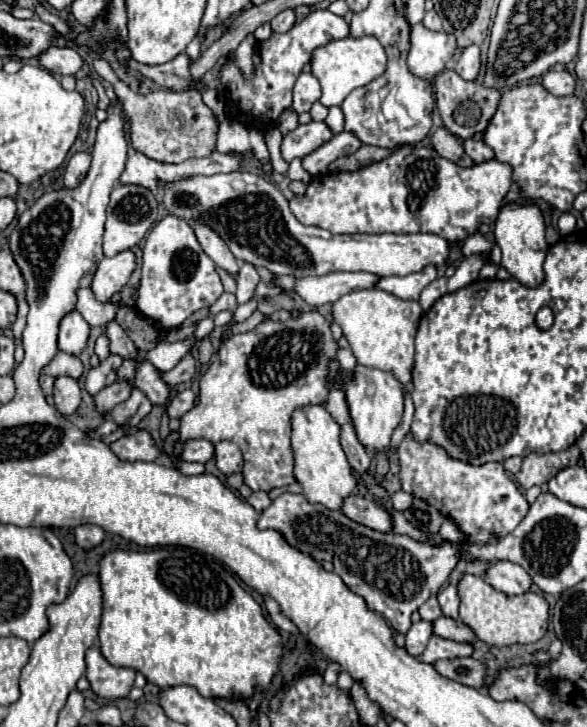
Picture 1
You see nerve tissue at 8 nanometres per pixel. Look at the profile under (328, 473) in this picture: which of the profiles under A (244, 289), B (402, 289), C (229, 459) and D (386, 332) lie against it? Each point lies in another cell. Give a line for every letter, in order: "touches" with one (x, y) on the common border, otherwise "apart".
A: apart
B: apart
C: apart
D: apart

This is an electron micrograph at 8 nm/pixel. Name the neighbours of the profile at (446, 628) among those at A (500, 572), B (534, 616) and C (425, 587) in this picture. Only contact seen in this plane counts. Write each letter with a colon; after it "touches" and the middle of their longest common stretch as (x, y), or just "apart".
A: apart
B: touches (469, 627)
C: apart

